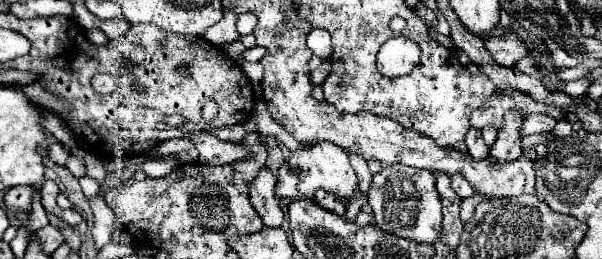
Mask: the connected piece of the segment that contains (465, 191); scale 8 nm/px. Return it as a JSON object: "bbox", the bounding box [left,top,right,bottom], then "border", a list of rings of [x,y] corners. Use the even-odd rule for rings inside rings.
{"bbox":[452,175,474,199],"border":[[[454,175],[452,177],[452,189],[454,189],[454,193],[460,199],[466,199],[466,197],[472,197],[474,195],[474,189],[468,185],[468,181],[462,175]]]}

